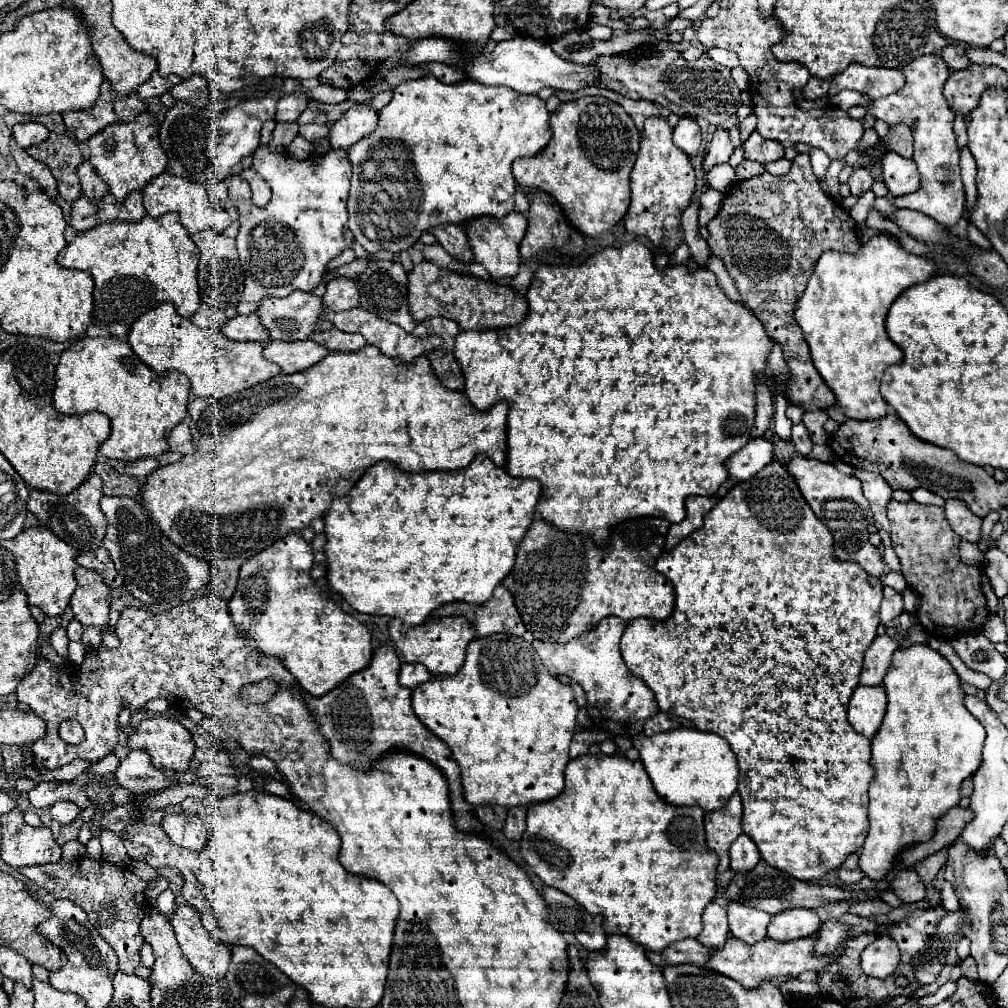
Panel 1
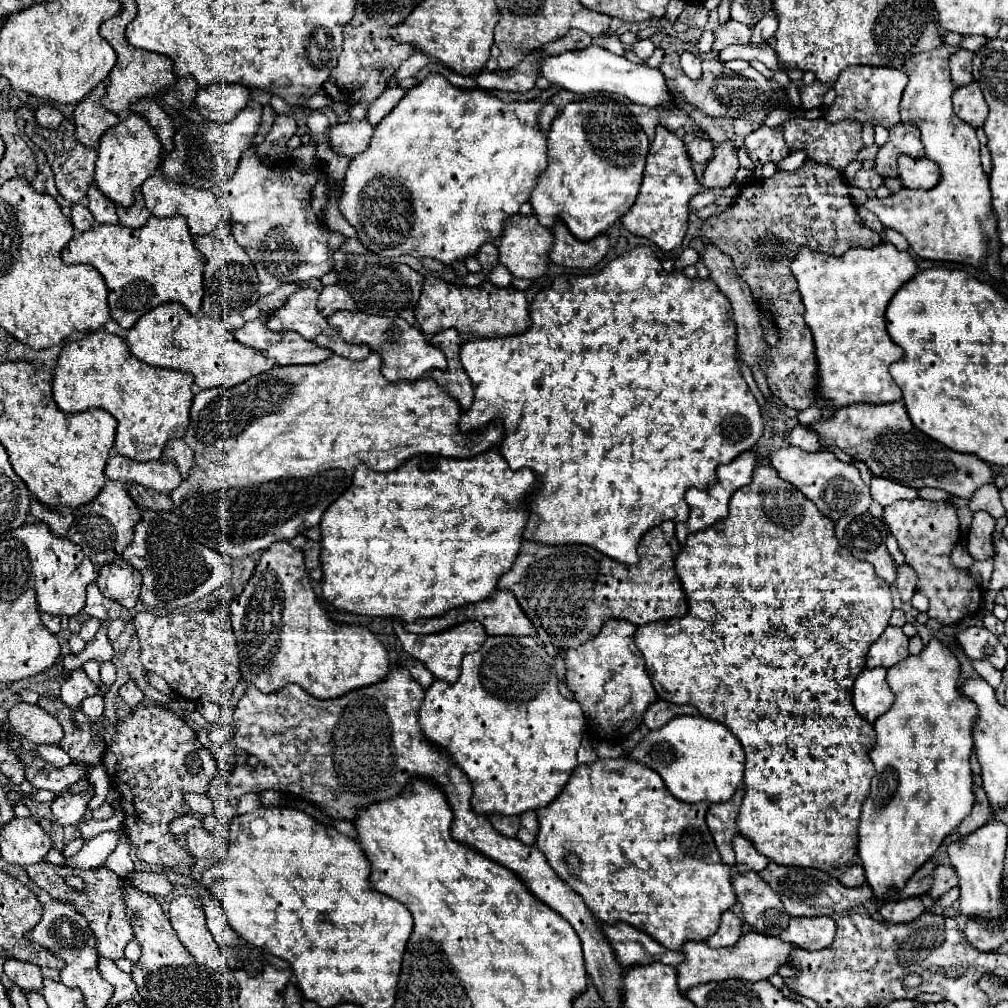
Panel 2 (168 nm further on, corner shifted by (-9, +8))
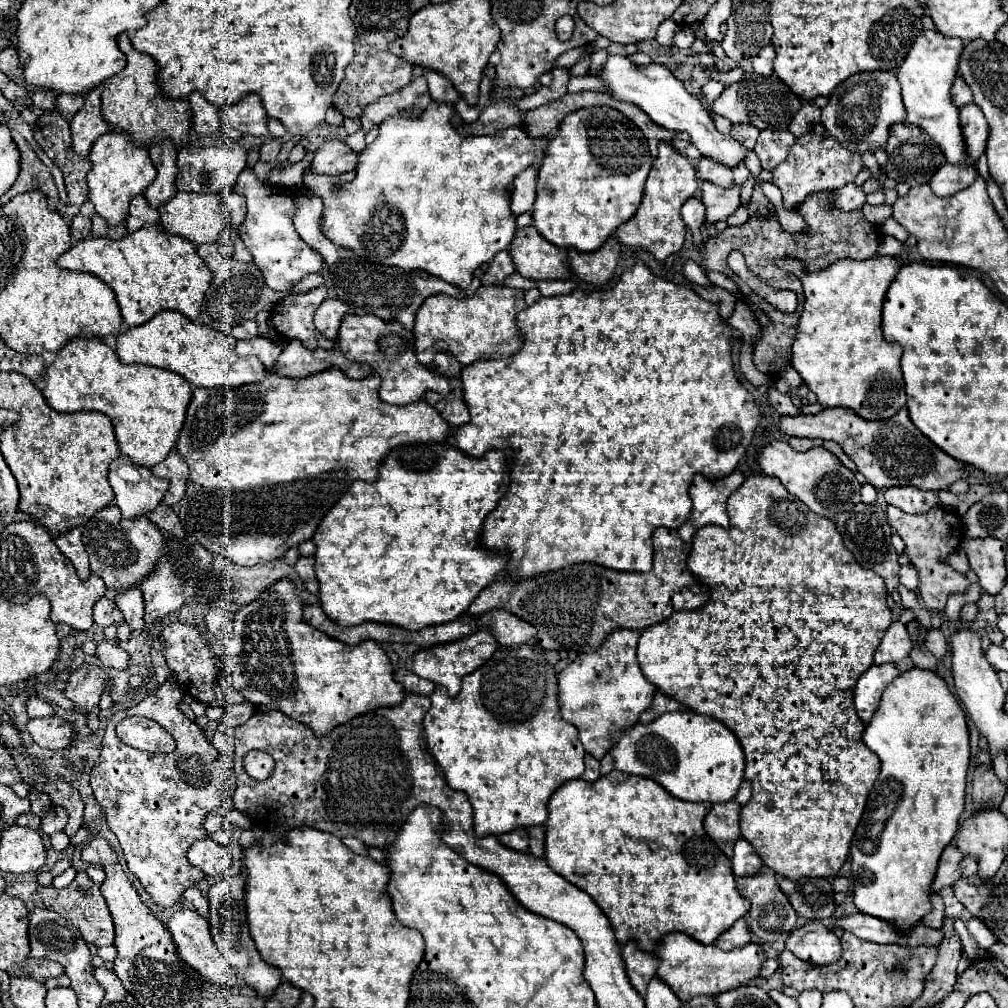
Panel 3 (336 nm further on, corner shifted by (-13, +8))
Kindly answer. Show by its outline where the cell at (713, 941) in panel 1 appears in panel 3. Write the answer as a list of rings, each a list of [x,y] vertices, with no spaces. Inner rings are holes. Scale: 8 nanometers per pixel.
[[[745,918],[737,920],[729,930],[725,930],[713,944],[719,948],[719,950],[733,950],[733,948],[743,948],[751,942],[751,932],[747,928],[747,922]]]

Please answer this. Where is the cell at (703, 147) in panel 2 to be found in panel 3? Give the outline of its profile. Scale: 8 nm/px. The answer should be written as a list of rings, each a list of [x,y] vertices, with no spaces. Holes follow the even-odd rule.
[[[701,158],[701,162],[699,162],[699,178],[715,184],[719,188],[733,188],[735,186],[733,172],[727,166],[711,162],[707,158]]]

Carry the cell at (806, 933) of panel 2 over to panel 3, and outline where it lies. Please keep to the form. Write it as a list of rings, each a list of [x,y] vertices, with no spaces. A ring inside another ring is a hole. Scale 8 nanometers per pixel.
[[[807,922],[805,926],[797,928],[789,936],[785,948],[791,950],[803,962],[819,966],[833,964],[841,956],[839,938],[821,922]]]

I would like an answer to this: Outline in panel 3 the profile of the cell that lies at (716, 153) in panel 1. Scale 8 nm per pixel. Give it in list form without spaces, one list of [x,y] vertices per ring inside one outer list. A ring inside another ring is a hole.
[[[705,182],[701,188],[701,202],[705,204],[705,224],[717,224],[719,220],[727,220],[739,208],[741,188],[723,190],[715,184]]]

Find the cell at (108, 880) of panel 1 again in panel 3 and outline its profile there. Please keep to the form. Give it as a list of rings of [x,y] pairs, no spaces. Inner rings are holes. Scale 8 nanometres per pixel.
[[[77,872],[75,880],[67,888],[61,888],[61,890],[57,890],[53,886],[47,886],[47,888],[39,886],[39,896],[47,910],[59,912],[63,918],[73,922],[73,926],[81,932],[81,936],[87,944],[93,944],[93,946],[113,944],[115,930],[113,930],[113,920],[111,920],[107,902],[101,896],[99,884],[91,881],[85,872]]]

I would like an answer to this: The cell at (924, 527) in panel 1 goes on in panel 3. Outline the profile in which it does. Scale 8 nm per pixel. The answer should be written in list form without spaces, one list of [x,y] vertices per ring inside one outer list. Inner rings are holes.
[[[895,506],[887,508],[887,518],[889,524],[895,528],[895,532],[903,538],[905,542],[905,552],[909,554],[913,566],[919,572],[919,592],[921,592],[921,600],[923,606],[935,612],[943,612],[947,596],[951,592],[965,592],[969,582],[963,574],[955,572],[949,564],[943,562],[943,558],[947,558],[951,552],[955,552],[959,548],[961,542],[961,518],[953,512],[943,510],[941,506],[931,508],[925,514],[907,514]]]

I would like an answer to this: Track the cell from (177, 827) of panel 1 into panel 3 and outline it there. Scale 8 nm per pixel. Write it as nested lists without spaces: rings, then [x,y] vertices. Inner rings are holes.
[[[211,838],[197,840],[187,852],[187,860],[207,876],[221,876],[233,862],[229,848],[213,842]]]

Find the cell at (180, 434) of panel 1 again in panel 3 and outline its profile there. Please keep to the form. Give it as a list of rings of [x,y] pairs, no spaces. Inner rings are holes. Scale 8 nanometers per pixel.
[[[171,452],[161,464],[153,466],[151,472],[157,476],[157,478],[167,478],[171,482],[169,486],[169,492],[165,494],[163,498],[163,504],[167,506],[177,506],[179,500],[183,498],[185,494],[185,488],[187,488],[187,478],[189,478],[189,468],[185,464],[185,460],[177,454],[177,452]]]

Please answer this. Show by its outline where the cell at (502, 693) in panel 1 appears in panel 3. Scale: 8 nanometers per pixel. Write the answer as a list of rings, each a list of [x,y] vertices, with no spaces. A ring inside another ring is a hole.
[[[523,644],[519,648],[499,648],[489,662],[485,662],[479,670],[475,670],[473,674],[469,674],[469,676],[463,678],[461,692],[455,698],[451,698],[445,688],[437,686],[435,692],[431,694],[431,708],[429,708],[429,712],[427,712],[425,720],[423,720],[423,726],[425,726],[425,736],[427,736],[429,750],[431,750],[433,758],[437,760],[437,764],[441,766],[449,788],[465,792],[467,798],[469,798],[469,802],[471,802],[471,806],[473,806],[473,830],[475,830],[475,836],[499,836],[499,834],[511,832],[515,828],[529,828],[529,826],[541,826],[541,824],[545,824],[545,820],[547,820],[547,802],[553,796],[553,792],[561,784],[565,784],[569,780],[581,778],[583,770],[585,770],[585,766],[583,766],[585,750],[583,750],[583,746],[579,742],[577,730],[575,730],[573,724],[565,722],[559,716],[557,676],[555,676],[555,670],[553,670],[551,664],[545,662],[545,658],[541,658],[539,654],[535,654],[533,648],[527,646],[527,644]]]

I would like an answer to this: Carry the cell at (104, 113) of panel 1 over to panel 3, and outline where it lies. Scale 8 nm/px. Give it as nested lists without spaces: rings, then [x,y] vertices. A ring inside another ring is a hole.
[[[95,88],[87,94],[83,108],[71,118],[71,144],[79,156],[89,156],[93,142],[111,132],[113,128],[101,116],[101,90]]]

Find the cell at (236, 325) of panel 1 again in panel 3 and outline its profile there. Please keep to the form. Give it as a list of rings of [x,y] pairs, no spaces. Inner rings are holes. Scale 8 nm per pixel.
[[[253,338],[253,340],[239,340],[235,346],[235,352],[239,356],[257,356],[263,366],[267,366],[267,372],[273,372],[275,360],[281,352],[277,344],[273,344],[269,338]]]

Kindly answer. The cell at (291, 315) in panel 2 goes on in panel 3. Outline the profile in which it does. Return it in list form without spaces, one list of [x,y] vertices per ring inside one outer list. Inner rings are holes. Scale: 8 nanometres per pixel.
[[[319,286],[311,292],[299,294],[299,296],[287,296],[271,310],[271,322],[275,330],[289,338],[289,340],[301,340],[305,348],[325,348],[331,350],[333,342],[319,336],[319,332],[313,326],[313,314],[319,308],[319,304],[327,298],[327,288]]]

